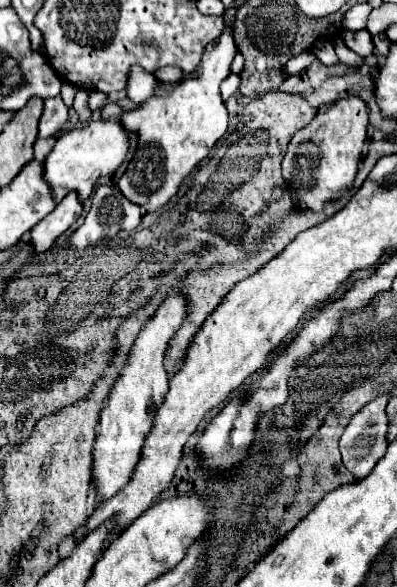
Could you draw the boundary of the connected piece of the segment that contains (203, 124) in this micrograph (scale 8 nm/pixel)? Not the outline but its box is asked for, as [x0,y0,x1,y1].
[117,26,237,212]

